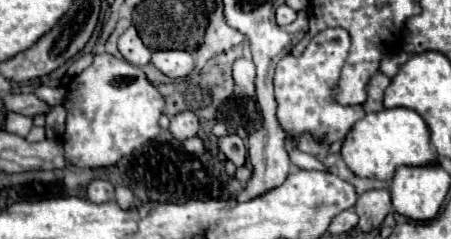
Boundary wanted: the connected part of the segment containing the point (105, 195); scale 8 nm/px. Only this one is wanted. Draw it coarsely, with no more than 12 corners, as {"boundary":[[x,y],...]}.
{"boundary":[[92,180],[86,188],[88,200],[102,204],[114,200],[108,180]]}

